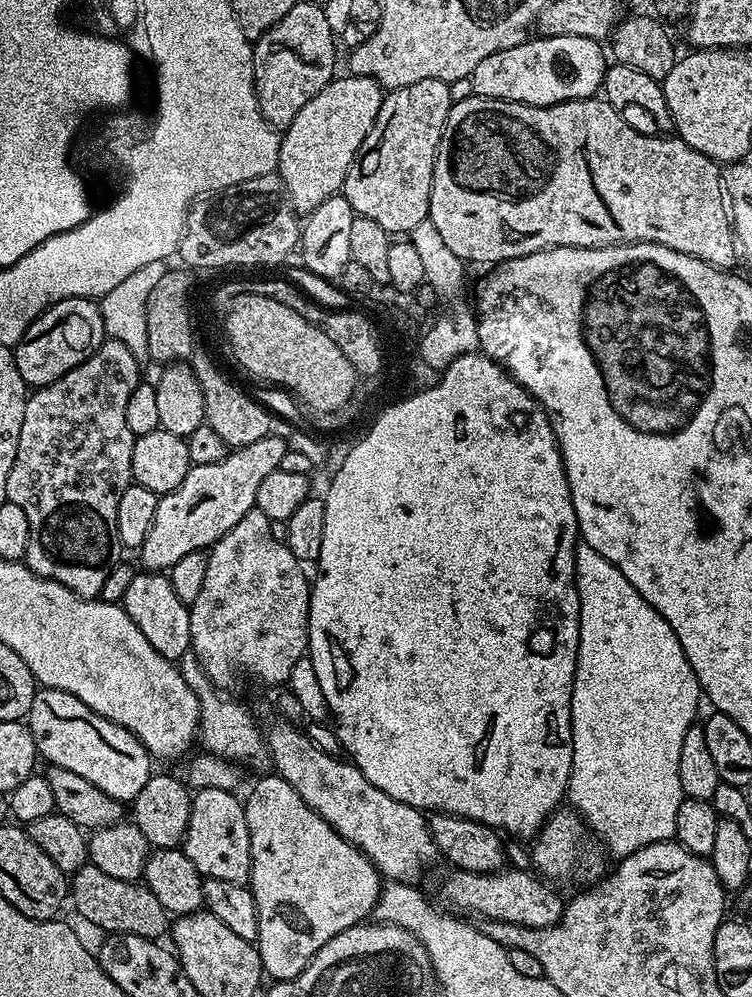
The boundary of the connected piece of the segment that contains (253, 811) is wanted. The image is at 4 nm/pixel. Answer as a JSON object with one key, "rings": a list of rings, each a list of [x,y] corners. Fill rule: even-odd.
{"rings":[[[275,774],[264,776],[252,788],[248,800],[243,801],[244,813],[246,814],[246,826],[250,830],[250,858],[252,859],[252,869],[248,875],[252,897],[254,898],[254,906],[258,910],[258,934],[255,938],[255,945],[260,952],[262,958],[262,966],[265,973],[273,981],[292,980],[298,974],[302,974],[302,970],[306,970],[306,966],[314,958],[314,954],[318,954],[318,950],[322,950],[322,946],[326,946],[326,942],[330,942],[330,938],[334,938],[334,934],[342,934],[342,930],[346,930],[355,924],[365,923],[373,915],[376,898],[378,895],[378,873],[376,868],[366,858],[366,854],[362,854],[353,844],[346,842],[346,838],[342,838],[342,834],[338,834],[330,826],[330,822],[326,822],[326,818],[322,818],[314,810],[310,810],[310,806],[306,806],[306,802],[302,802],[302,798],[298,798],[298,790],[294,790],[294,786],[290,786],[290,782],[286,782]]]}

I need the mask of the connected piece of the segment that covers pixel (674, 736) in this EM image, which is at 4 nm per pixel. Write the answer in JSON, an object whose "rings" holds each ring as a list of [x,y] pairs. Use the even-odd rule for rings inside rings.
{"rings":[[[583,542],[576,545],[576,557],[574,558],[574,570],[576,571],[576,589],[580,599],[580,645],[576,655],[576,673],[572,679],[572,773],[568,779],[566,800],[575,811],[584,817],[589,828],[598,837],[601,845],[606,849],[609,857],[623,858],[634,854],[634,850],[642,850],[642,846],[650,846],[654,842],[673,839],[676,835],[674,818],[678,818],[678,806],[682,795],[678,782],[678,762],[681,757],[682,740],[686,732],[697,723],[696,711],[702,705],[702,693],[700,683],[690,670],[690,662],[686,662],[686,654],[682,654],[682,642],[670,630],[670,622],[626,582],[626,574],[618,570],[598,550]]]}

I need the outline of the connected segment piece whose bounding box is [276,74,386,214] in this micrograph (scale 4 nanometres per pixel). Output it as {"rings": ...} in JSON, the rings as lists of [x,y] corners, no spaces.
{"rings":[[[351,74],[337,75],[302,110],[298,110],[298,118],[290,122],[290,126],[283,129],[280,137],[280,153],[276,163],[278,175],[288,192],[288,197],[297,213],[312,212],[326,198],[337,195],[344,187],[344,179],[362,146],[366,142],[366,134],[370,134],[370,126],[374,126],[374,118],[378,118],[378,110],[382,106],[385,89],[374,78],[353,76]]]}

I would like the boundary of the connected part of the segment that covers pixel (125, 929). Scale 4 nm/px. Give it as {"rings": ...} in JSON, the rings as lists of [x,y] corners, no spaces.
{"rings":[[[91,862],[83,864],[79,870],[70,876],[70,904],[76,907],[76,912],[88,924],[101,928],[104,934],[134,934],[138,938],[159,941],[160,935],[167,933],[170,928],[170,913],[154,898],[154,894],[147,886],[140,882],[110,878],[103,870],[98,870]]]}

